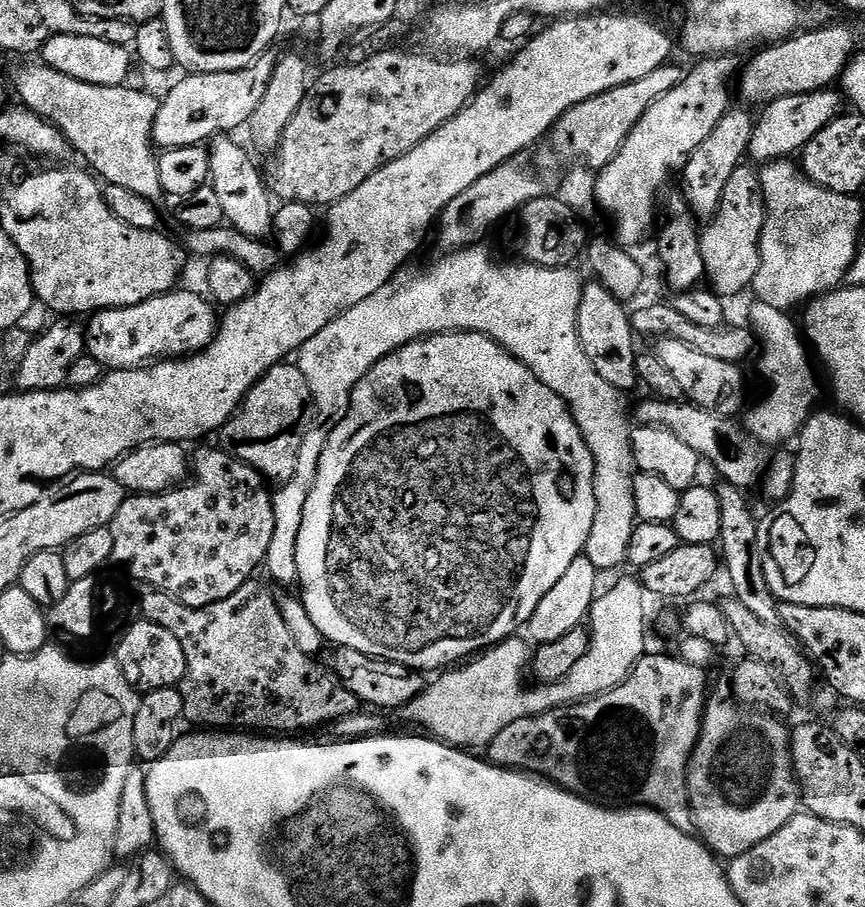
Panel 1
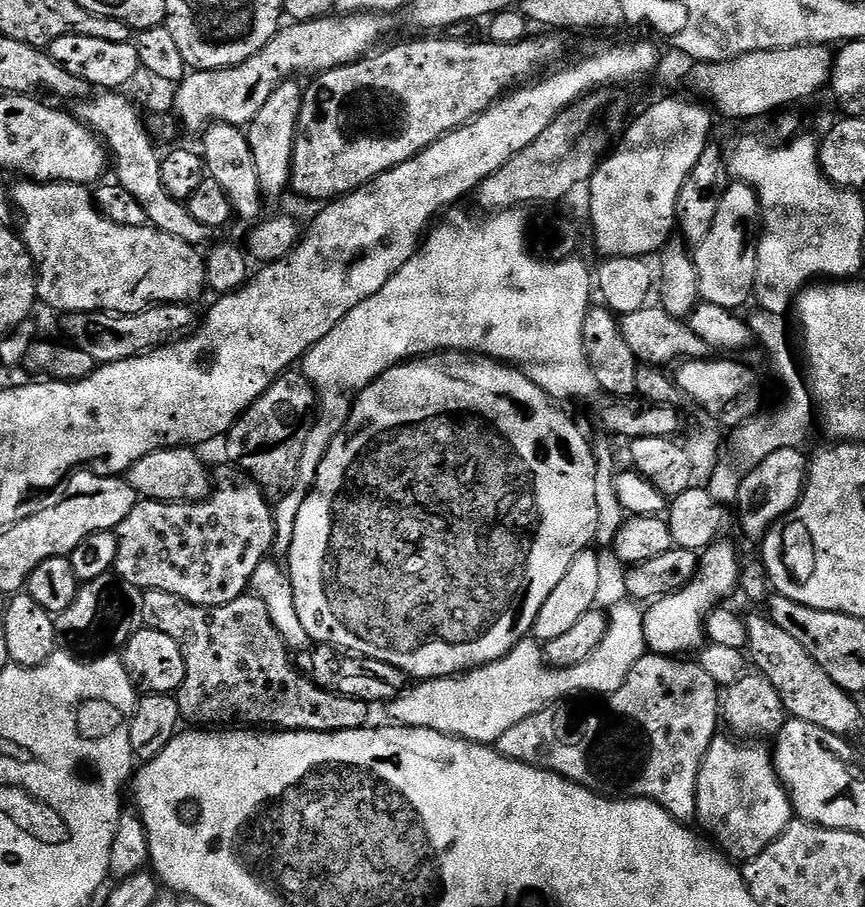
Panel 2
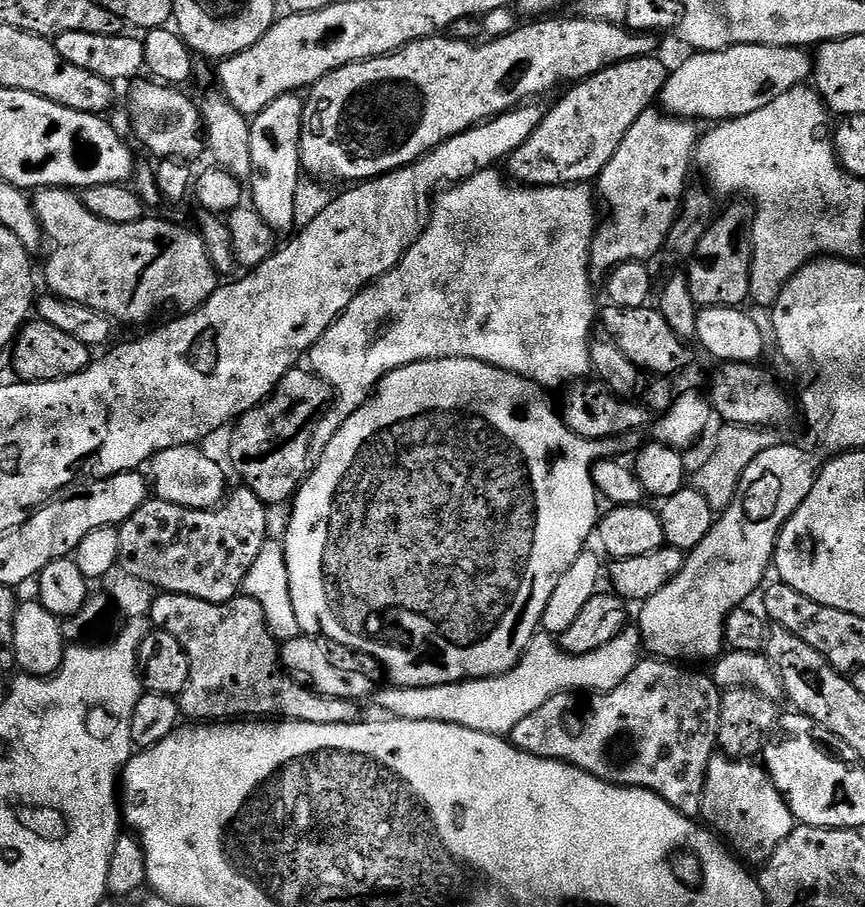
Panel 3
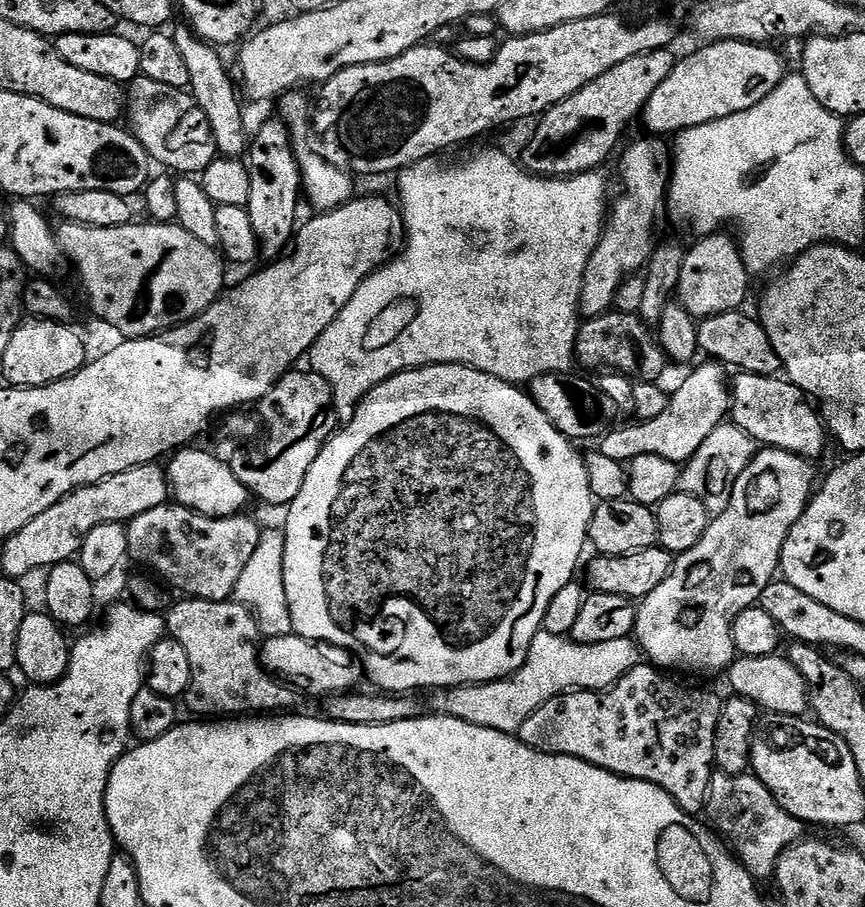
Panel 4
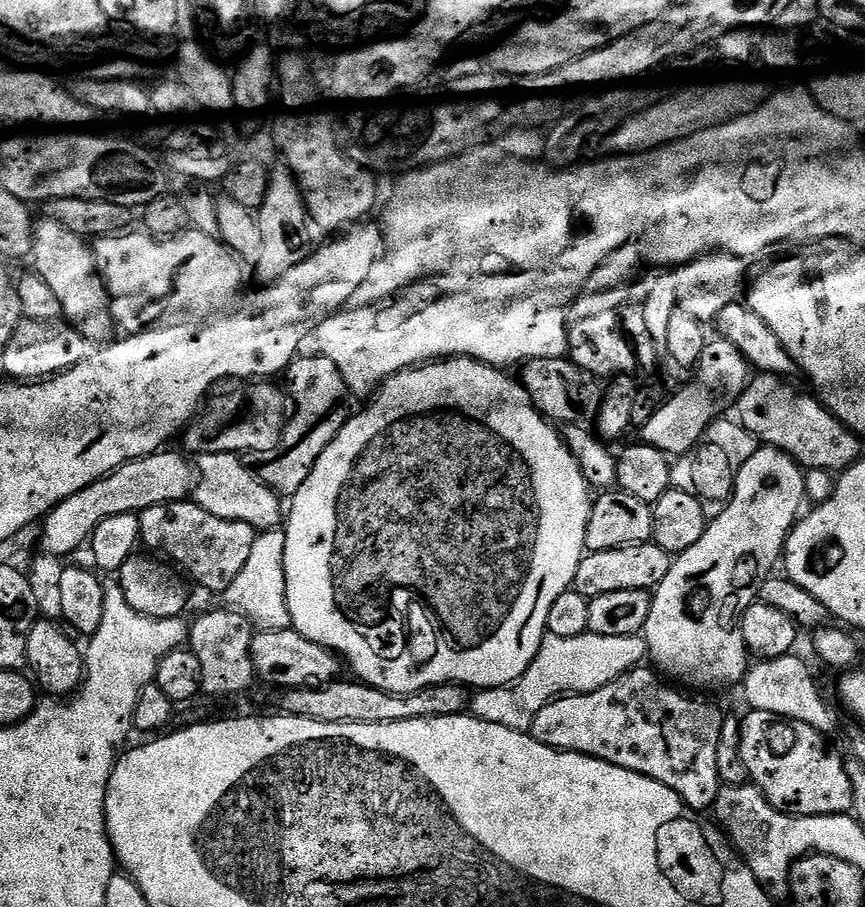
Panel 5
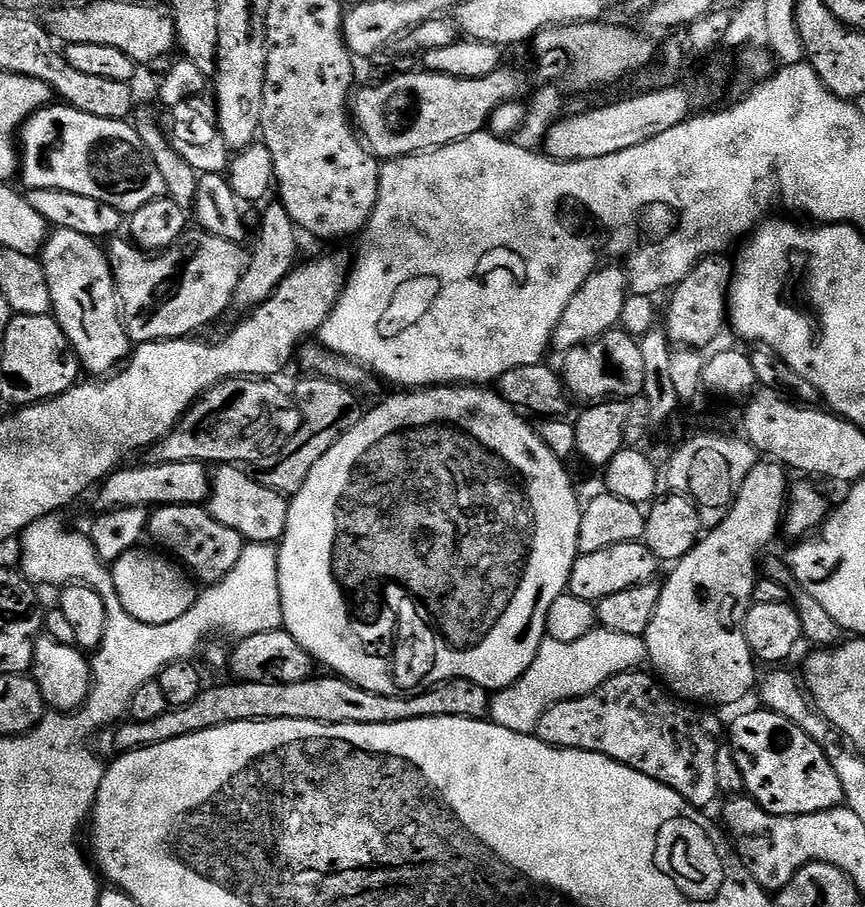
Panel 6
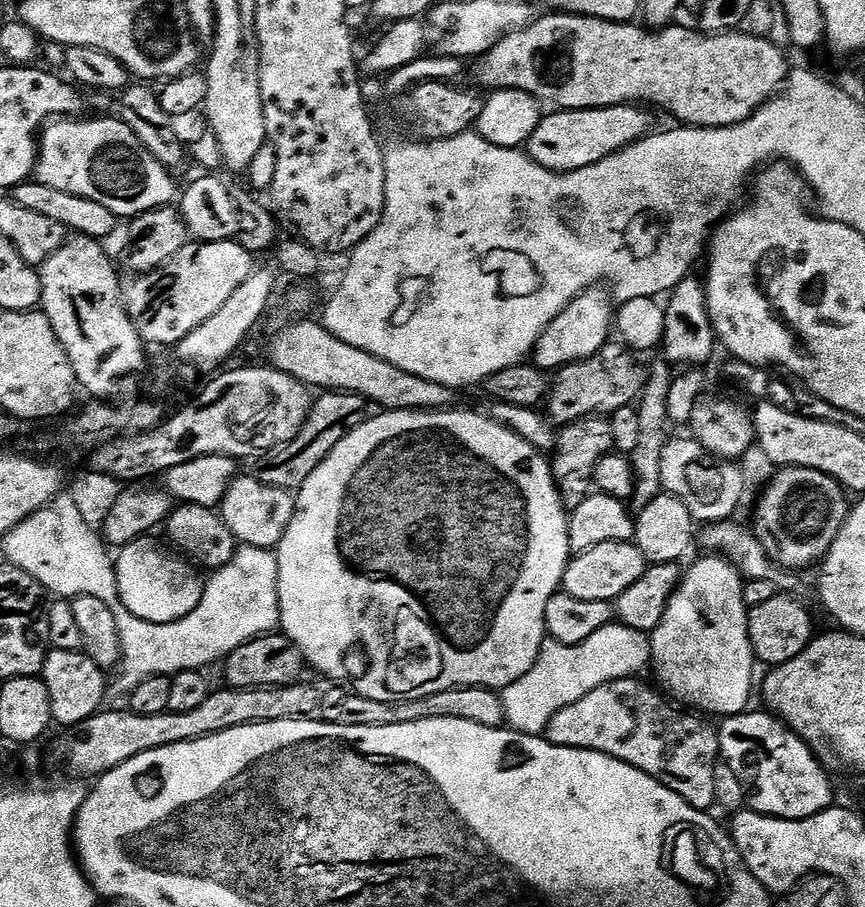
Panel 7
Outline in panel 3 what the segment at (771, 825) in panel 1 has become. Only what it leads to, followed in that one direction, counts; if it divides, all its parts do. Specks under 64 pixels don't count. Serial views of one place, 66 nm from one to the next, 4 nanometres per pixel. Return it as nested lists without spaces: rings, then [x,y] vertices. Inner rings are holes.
[[[723,754],[713,755],[708,763],[702,816],[741,861],[755,866],[767,862],[798,826],[787,802],[772,784],[767,768],[752,760],[732,760]]]

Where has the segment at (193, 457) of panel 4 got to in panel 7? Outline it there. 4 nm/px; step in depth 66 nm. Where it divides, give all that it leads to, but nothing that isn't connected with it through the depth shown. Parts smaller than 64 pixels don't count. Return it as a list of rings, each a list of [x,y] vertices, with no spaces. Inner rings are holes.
[[[237,475],[231,481],[218,505],[218,515],[236,535],[241,545],[250,548],[275,549],[286,534],[296,513],[296,496],[289,489],[266,486],[255,475]]]

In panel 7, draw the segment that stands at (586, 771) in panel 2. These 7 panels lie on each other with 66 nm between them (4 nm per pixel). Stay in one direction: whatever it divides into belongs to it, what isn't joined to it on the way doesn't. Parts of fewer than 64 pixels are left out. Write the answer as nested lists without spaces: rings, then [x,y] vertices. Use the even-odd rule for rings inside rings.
[[[640,678],[615,680],[598,686],[598,690],[590,690],[586,698],[578,698],[574,706],[566,706],[566,710],[558,710],[558,714],[550,718],[546,738],[551,744],[557,744],[563,748],[581,748],[618,758],[650,774],[667,788],[674,790],[674,794],[682,797],[687,804],[692,804],[701,810],[711,809],[716,803],[714,770],[721,759],[719,731],[715,727],[711,728],[706,722],[707,719],[669,702],[655,687],[652,689],[642,681],[643,679]]]

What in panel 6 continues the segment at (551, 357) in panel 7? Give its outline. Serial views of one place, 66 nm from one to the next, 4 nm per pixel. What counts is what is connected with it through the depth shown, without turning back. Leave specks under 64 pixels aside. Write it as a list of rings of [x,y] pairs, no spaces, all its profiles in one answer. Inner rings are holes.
[[[601,266],[593,272],[592,277],[574,294],[570,306],[566,306],[563,318],[558,322],[555,332],[552,334],[551,347],[557,348],[560,354],[567,354],[581,348],[584,344],[590,344],[594,340],[600,339],[606,332],[613,331],[621,323],[623,318],[623,306],[630,295],[630,285],[628,282],[627,271],[623,267],[612,268],[616,266]]]

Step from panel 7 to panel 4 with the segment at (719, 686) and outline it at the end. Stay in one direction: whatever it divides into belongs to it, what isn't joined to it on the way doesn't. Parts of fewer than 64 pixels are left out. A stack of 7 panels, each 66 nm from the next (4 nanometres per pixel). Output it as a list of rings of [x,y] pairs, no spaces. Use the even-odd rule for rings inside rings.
[[[764,448],[738,476],[725,509],[709,521],[706,534],[693,549],[679,553],[666,582],[639,601],[634,639],[641,653],[655,667],[661,670],[677,668],[680,672],[722,672],[732,665],[738,654],[733,640],[734,621],[743,610],[759,603],[762,591],[775,579],[782,546],[811,499],[814,468],[811,461],[801,456]]]

